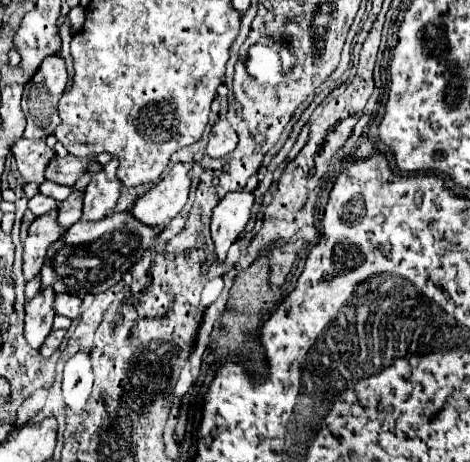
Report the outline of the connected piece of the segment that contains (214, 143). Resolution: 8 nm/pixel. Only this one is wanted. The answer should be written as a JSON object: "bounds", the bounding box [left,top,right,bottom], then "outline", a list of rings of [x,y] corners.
{"bounds":[208,118,238,160],"outline":[[[220,118],[214,126],[212,126],[212,132],[210,132],[210,140],[208,140],[208,156],[218,160],[218,158],[224,158],[228,156],[238,144],[238,136],[234,132],[234,128],[228,124],[226,118]]]}

